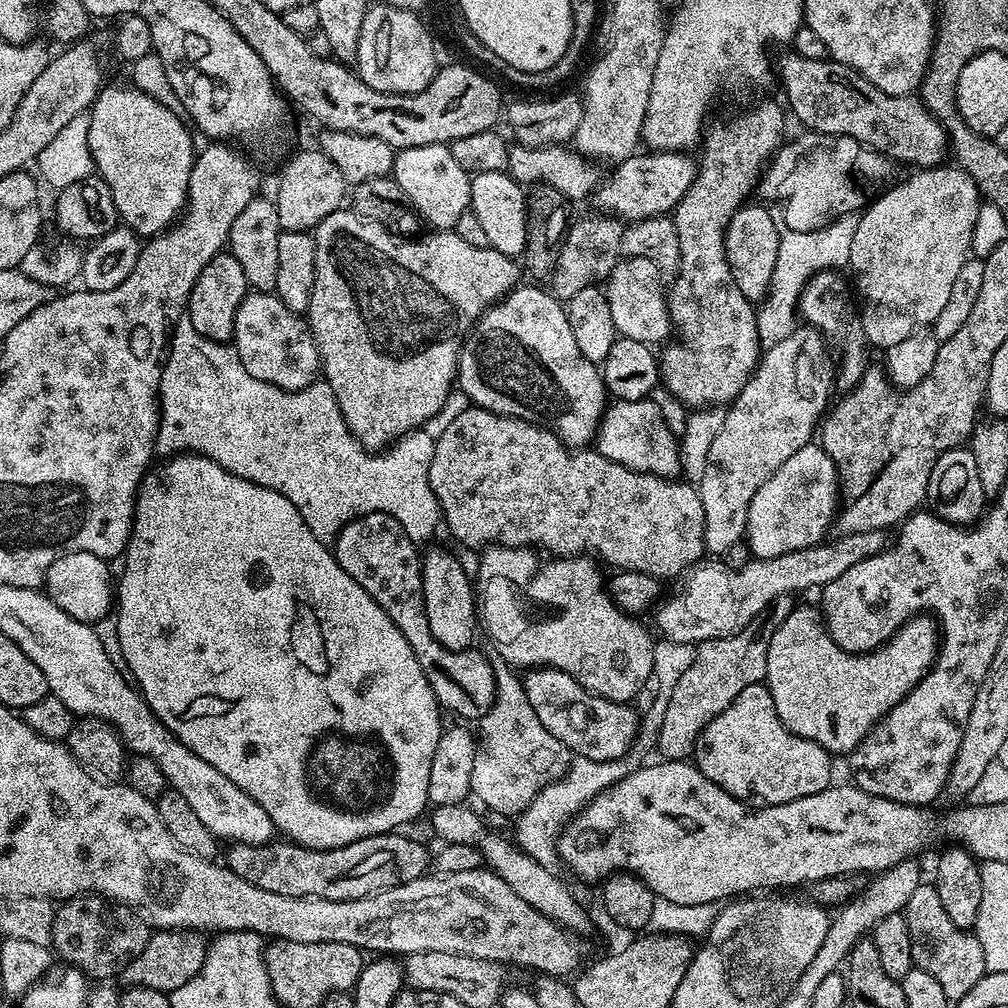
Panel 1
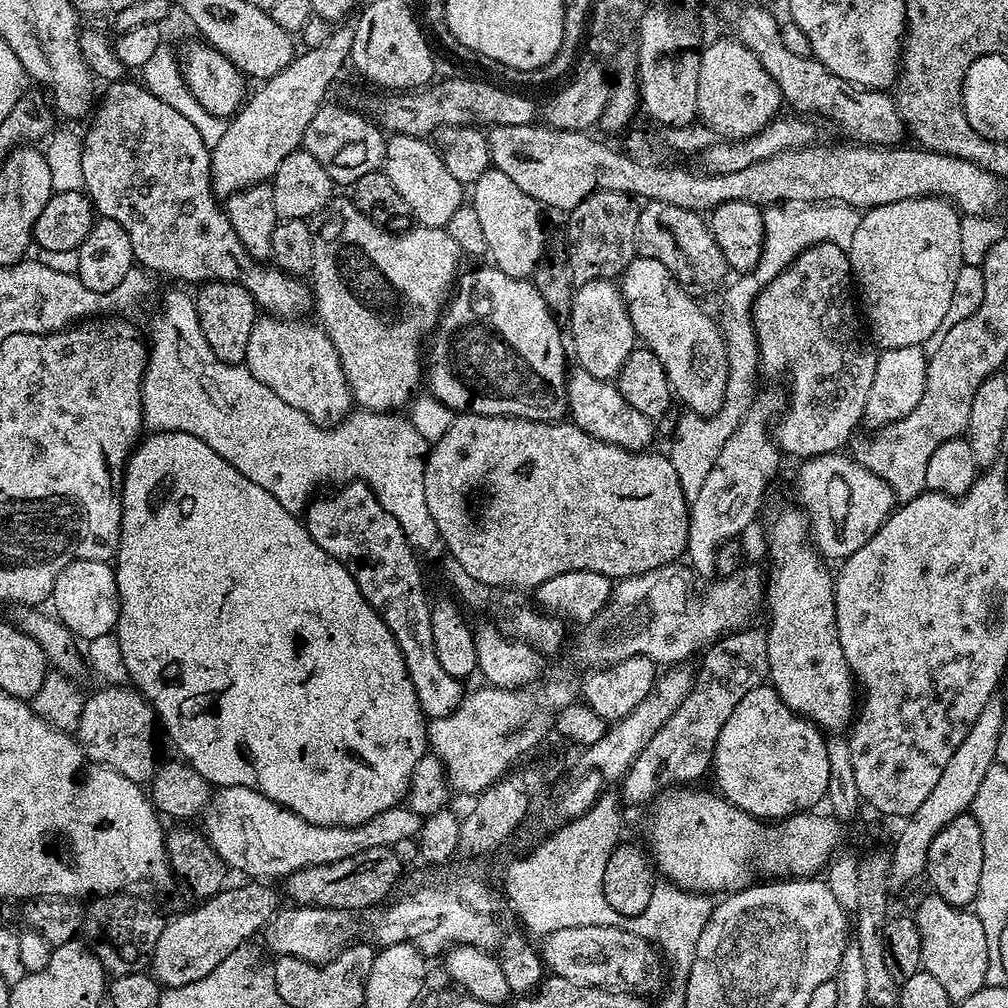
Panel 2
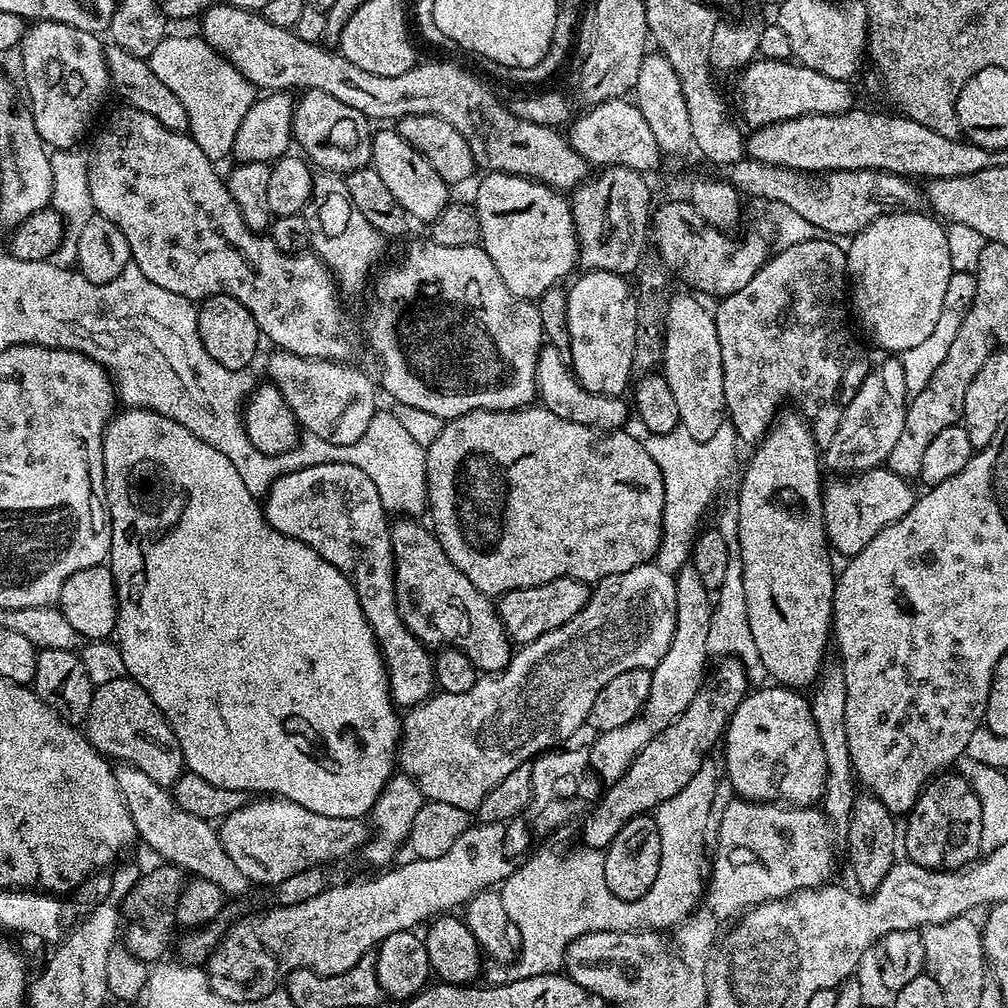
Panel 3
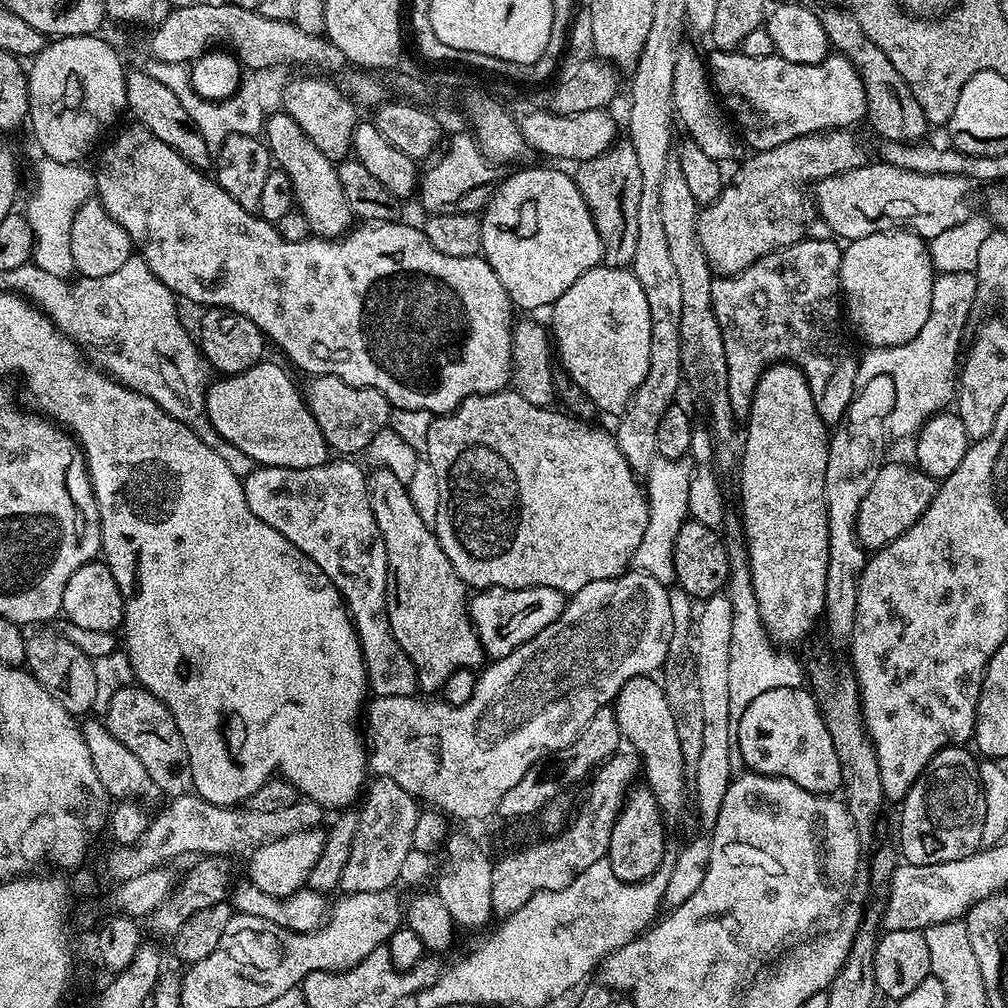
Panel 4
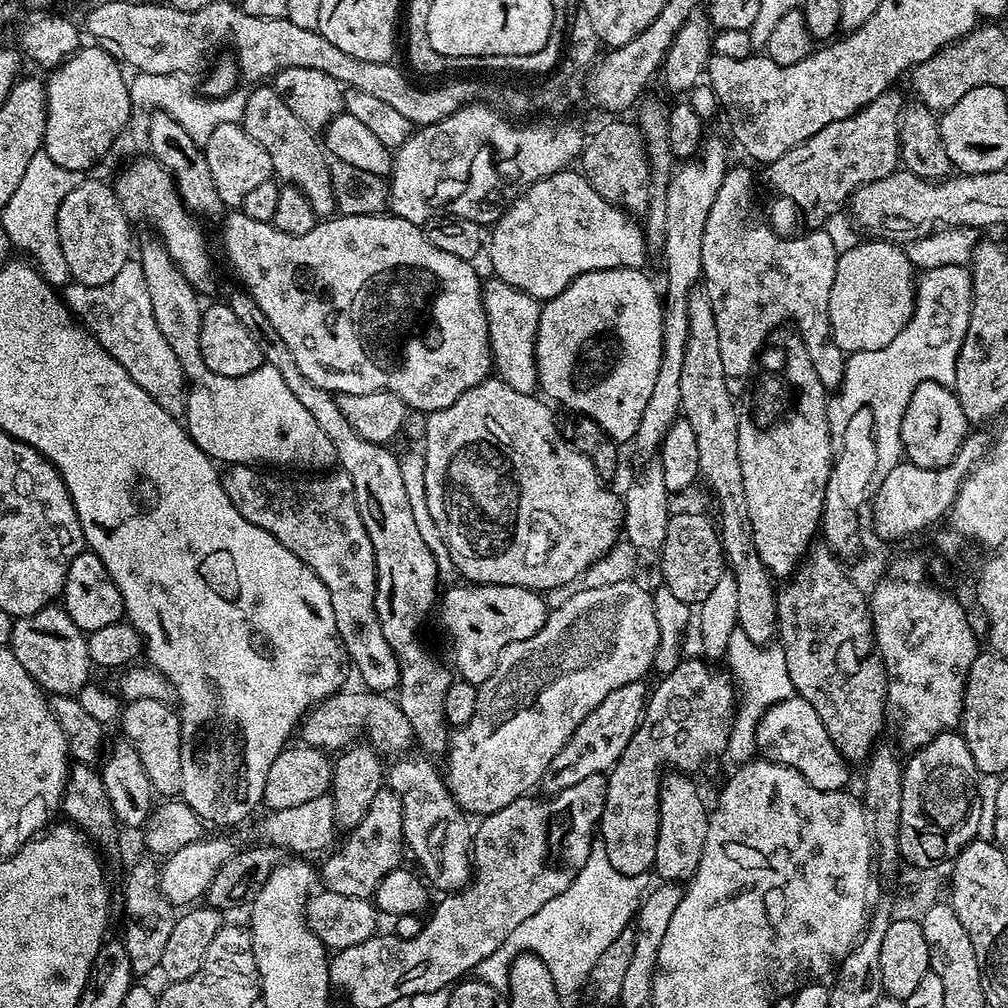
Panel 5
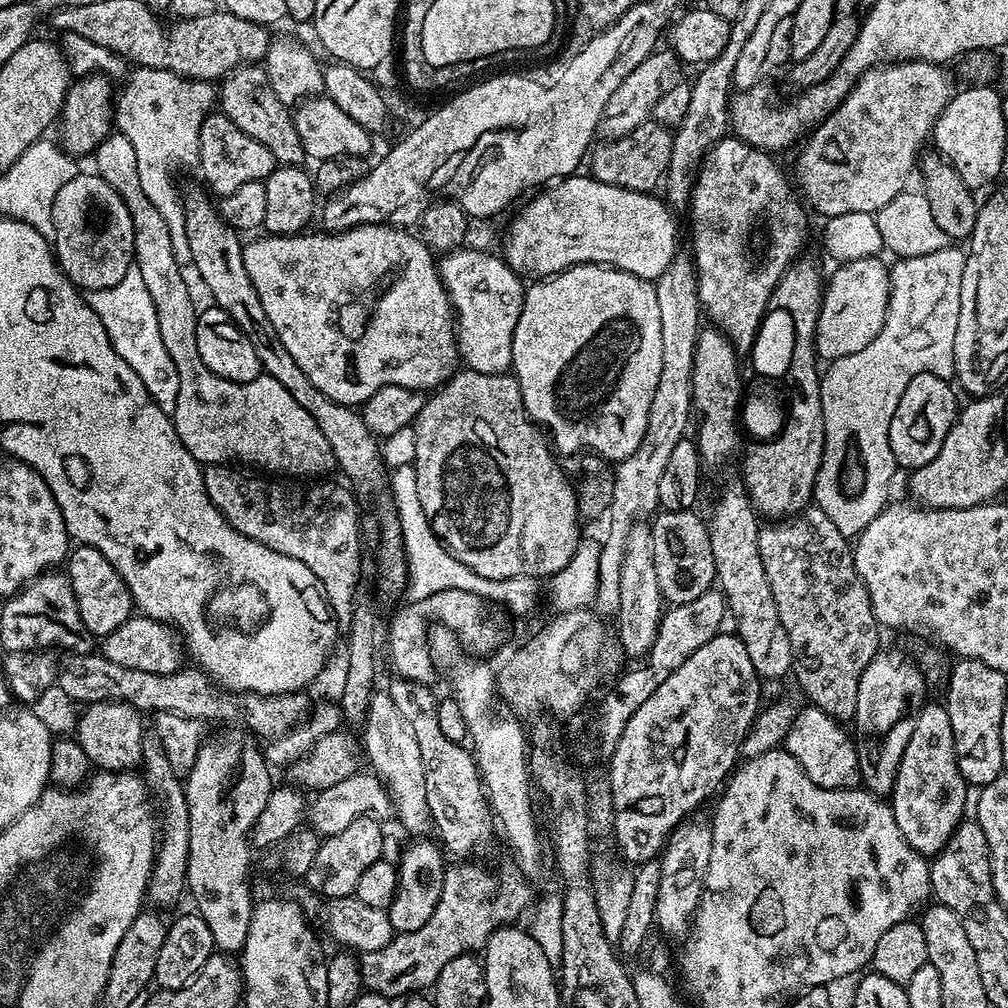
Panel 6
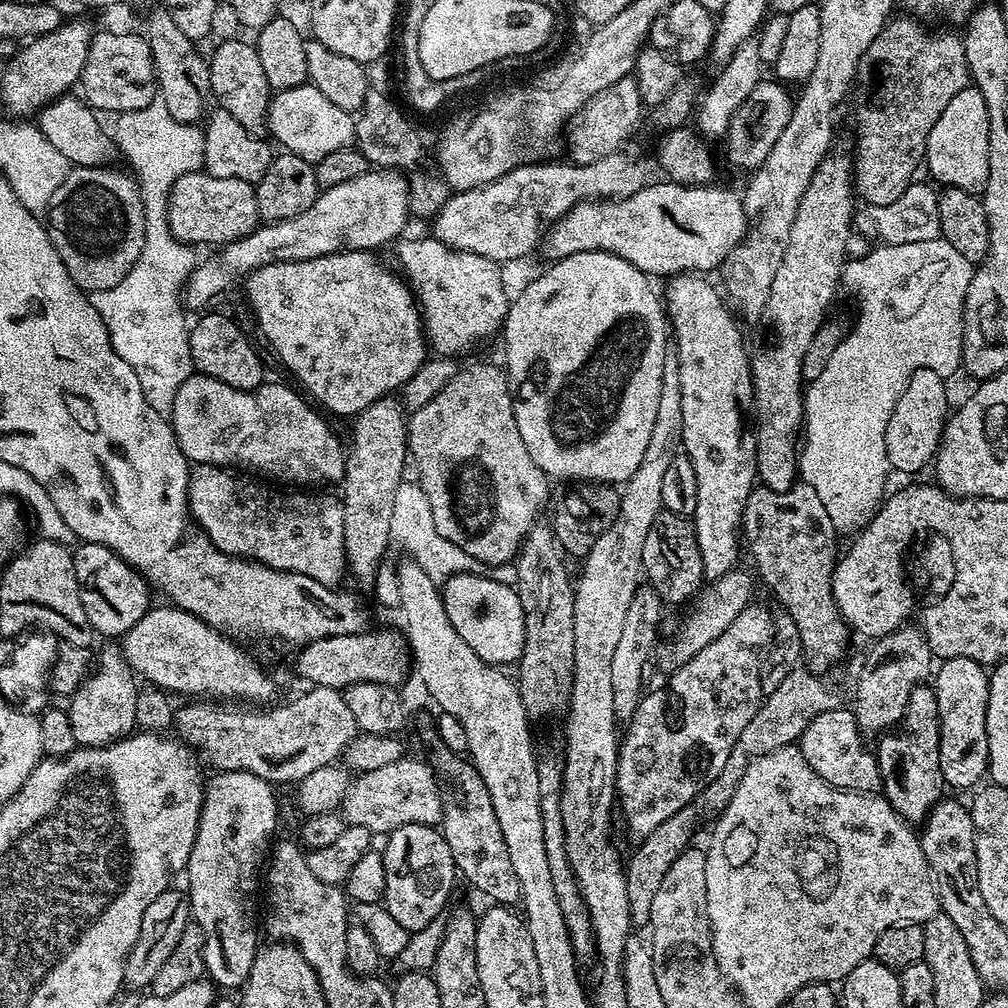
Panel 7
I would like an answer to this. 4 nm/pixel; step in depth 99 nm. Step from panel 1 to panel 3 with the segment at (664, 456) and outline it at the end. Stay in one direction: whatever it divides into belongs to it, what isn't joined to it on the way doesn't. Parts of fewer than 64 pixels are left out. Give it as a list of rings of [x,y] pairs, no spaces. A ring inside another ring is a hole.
[[[545,343],[540,350],[536,363],[536,391],[538,400],[545,408],[549,408],[558,418],[566,418],[570,422],[578,422],[582,426],[601,430],[620,430],[625,427],[630,416],[630,408],[623,404],[620,396],[603,396],[597,392],[586,390],[576,378],[570,364],[563,361],[556,353],[556,347]]]

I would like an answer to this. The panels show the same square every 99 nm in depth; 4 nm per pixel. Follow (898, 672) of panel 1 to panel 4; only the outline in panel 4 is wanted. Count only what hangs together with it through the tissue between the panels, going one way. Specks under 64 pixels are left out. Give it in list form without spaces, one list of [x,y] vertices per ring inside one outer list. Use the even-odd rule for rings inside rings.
[[[777,362],[769,365],[759,378],[758,386],[754,390],[752,405],[746,417],[748,429],[744,432],[744,453],[740,456],[740,512],[744,539],[747,543],[748,566],[752,575],[754,598],[758,602],[758,613],[761,622],[768,632],[769,638],[777,645],[796,644],[804,640],[812,632],[812,627],[823,617],[824,599],[826,598],[826,558],[828,557],[828,515],[824,501],[824,475],[828,461],[828,441],[830,439],[829,425],[822,422],[818,414],[818,406],[814,406],[814,394],[810,390],[808,380],[800,368],[787,362]]]

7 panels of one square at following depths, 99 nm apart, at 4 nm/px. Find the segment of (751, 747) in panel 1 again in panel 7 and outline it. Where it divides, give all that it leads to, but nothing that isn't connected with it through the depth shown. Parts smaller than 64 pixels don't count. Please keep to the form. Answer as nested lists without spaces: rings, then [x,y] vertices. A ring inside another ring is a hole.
[[[841,706],[831,708],[829,712],[818,714],[810,726],[800,735],[798,747],[802,758],[810,762],[810,770],[818,774],[830,786],[841,788],[847,792],[866,792],[876,794],[881,791],[880,767],[875,755],[867,748],[865,737],[860,734],[855,711]]]

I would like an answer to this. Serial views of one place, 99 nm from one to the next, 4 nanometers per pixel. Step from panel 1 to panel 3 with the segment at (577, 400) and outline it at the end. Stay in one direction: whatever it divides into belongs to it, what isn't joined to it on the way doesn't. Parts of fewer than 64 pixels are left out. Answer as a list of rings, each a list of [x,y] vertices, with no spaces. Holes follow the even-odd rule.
[[[431,242],[425,244],[412,244],[408,248],[408,253],[401,258],[397,264],[392,264],[384,273],[377,275],[374,280],[374,288],[376,284],[376,301],[372,304],[372,348],[376,351],[376,356],[380,359],[380,380],[378,376],[378,384],[381,389],[384,388],[393,397],[391,398],[395,403],[405,404],[406,406],[414,406],[418,410],[427,410],[429,414],[434,414],[445,422],[458,418],[467,412],[474,412],[477,408],[485,408],[491,412],[508,412],[512,408],[526,408],[529,407],[537,399],[538,393],[536,391],[536,363],[540,357],[540,350],[545,343],[544,331],[542,330],[542,318],[538,314],[536,304],[531,300],[520,300],[514,294],[510,294],[510,290],[506,290],[506,282],[502,282],[502,274],[498,274],[498,270],[494,270],[494,262],[490,262],[490,254],[486,254],[486,250],[480,244],[471,244],[470,246],[438,246]]]

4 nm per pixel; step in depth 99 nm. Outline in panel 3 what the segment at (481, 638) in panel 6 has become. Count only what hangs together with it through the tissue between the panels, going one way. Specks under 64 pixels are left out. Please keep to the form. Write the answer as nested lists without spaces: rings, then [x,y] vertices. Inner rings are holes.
[[[569,576],[558,578],[554,582],[546,582],[542,586],[530,586],[505,592],[498,600],[498,611],[504,629],[513,645],[523,646],[534,638],[546,634],[555,628],[561,628],[582,606],[586,606],[590,588],[583,580],[575,580]]]

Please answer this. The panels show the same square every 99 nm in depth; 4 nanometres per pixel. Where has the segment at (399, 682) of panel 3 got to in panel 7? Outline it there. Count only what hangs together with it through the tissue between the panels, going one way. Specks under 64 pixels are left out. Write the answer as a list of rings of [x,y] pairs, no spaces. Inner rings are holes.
[[[198,464],[188,474],[188,511],[194,521],[195,527],[208,537],[218,550],[231,556],[243,556],[245,560],[257,560],[260,564],[270,566],[274,570],[283,572],[297,572],[314,582],[322,582],[327,588],[336,588],[339,580],[346,576],[346,561],[344,559],[344,506],[339,495],[327,496],[324,490],[288,490],[292,492],[279,492],[276,488],[263,488],[260,484],[251,484],[240,476],[235,476],[235,471],[224,466],[214,464]]]

